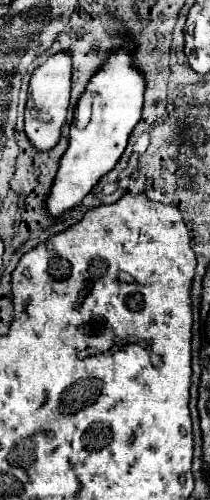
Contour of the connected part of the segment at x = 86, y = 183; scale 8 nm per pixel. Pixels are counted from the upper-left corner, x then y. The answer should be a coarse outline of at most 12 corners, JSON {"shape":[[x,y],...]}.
{"shape":[[134,37],[90,77],[92,119],[70,125],[46,209],[76,207],[142,119]]}

